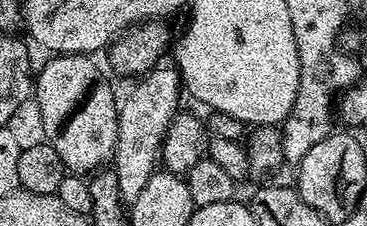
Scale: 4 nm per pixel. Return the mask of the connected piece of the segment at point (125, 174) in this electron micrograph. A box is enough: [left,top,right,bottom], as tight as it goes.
[113,66,181,206]

